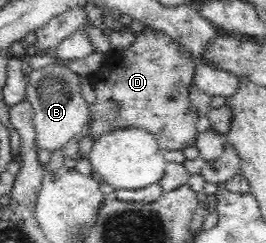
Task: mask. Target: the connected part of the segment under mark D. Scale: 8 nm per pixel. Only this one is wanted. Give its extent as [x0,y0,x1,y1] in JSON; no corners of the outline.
[90,26,197,151]

